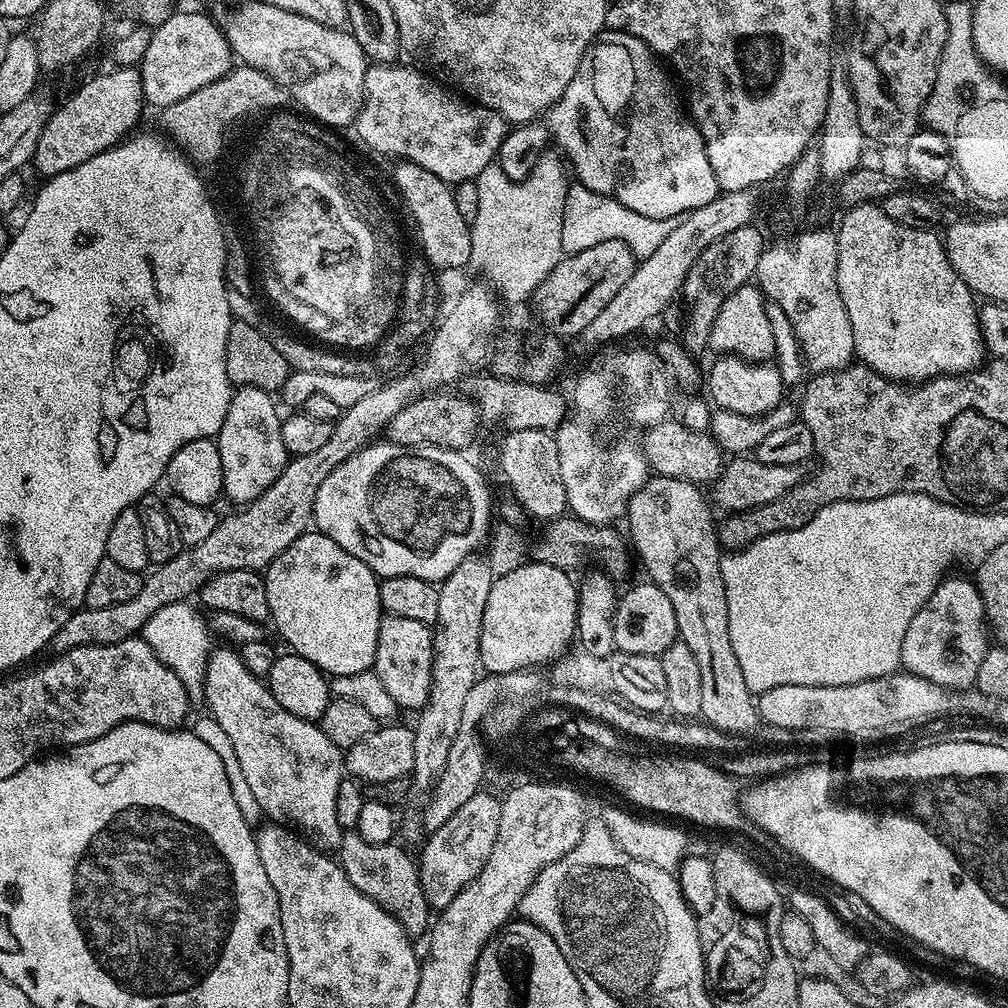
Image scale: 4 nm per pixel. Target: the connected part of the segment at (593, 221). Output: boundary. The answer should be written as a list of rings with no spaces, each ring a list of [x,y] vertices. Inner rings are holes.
[[[576,182],[568,189],[568,197],[564,203],[562,218],[562,246],[568,254],[579,254],[585,250],[595,249],[598,242],[621,240],[637,258],[645,258],[654,253],[662,240],[666,238],[678,223],[677,217],[671,216],[665,220],[646,218],[646,214],[634,214],[622,202],[613,196],[603,196],[594,193],[586,185]]]

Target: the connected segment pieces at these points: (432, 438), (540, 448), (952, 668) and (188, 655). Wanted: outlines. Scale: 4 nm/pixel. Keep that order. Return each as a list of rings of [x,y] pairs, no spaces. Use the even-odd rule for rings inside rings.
[[[437,390],[420,396],[408,404],[386,427],[386,440],[390,444],[400,444],[403,448],[455,448],[468,450],[476,440],[476,431],[482,427],[480,410],[476,401],[467,395],[455,396],[452,390]]]
[[[509,431],[500,446],[500,464],[512,486],[511,495],[536,520],[551,522],[561,519],[568,507],[566,486],[562,486],[562,466],[558,462],[558,446],[547,431]]]
[[[952,576],[941,580],[934,594],[914,614],[910,626],[906,630],[906,638],[902,642],[900,663],[911,675],[921,676],[931,684],[937,684],[949,690],[968,690],[976,683],[978,666],[982,666],[984,653],[990,647],[990,628],[984,615],[984,603],[975,583],[964,576]]]
[[[173,604],[162,606],[162,610],[158,610],[158,614],[146,622],[142,633],[142,638],[152,647],[154,654],[158,654],[158,658],[162,658],[162,662],[166,662],[166,666],[170,666],[178,678],[182,678],[188,699],[192,702],[200,700],[204,695],[204,676],[208,673],[208,661],[214,648],[212,636],[204,640],[204,635],[210,632],[209,621],[198,613],[196,608]]]

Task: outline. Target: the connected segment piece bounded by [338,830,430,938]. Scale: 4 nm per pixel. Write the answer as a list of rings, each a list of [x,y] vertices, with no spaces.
[[[348,830],[340,837],[338,863],[348,873],[352,885],[382,905],[403,926],[409,937],[417,938],[416,936],[422,935],[424,931],[424,935],[429,931],[430,907],[423,890],[423,882],[420,880],[417,861],[413,857],[411,860],[407,850],[399,848],[398,845],[396,842],[366,842],[366,838],[359,836],[355,830]]]

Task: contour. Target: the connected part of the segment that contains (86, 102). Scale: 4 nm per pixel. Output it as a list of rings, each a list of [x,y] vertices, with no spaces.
[[[116,68],[111,71],[82,85],[61,108],[59,105],[53,111],[31,158],[31,163],[41,172],[41,177],[51,178],[69,172],[71,168],[102,154],[121,143],[139,122],[140,115],[146,109],[141,73],[136,68]]]

